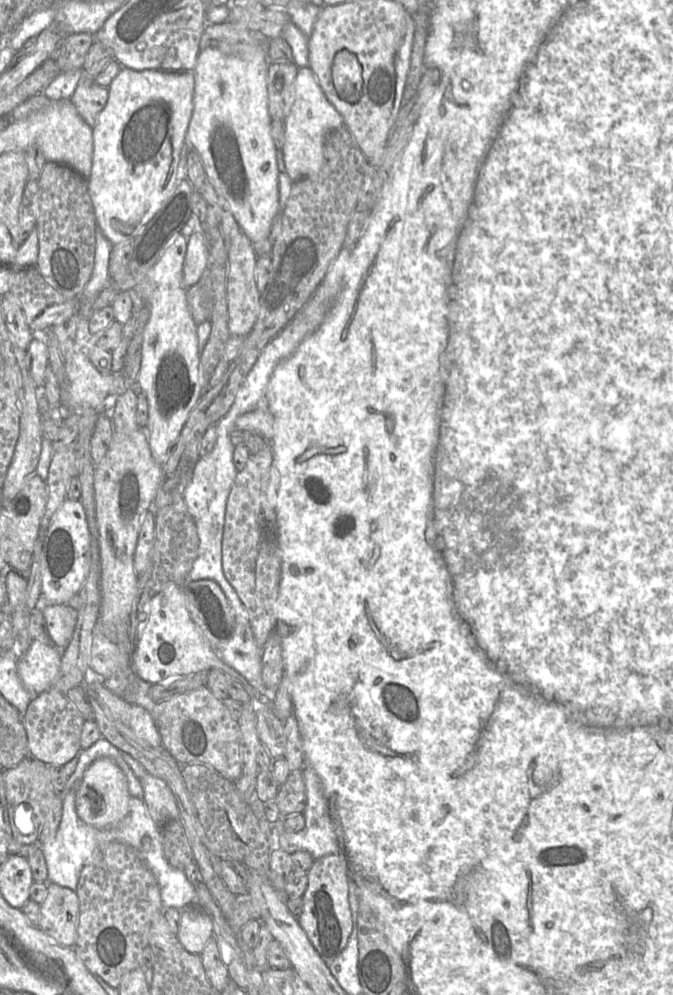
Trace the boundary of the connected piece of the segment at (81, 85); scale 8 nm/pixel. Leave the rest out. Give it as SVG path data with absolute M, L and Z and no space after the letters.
M84 74L70 98L77 113L91 127L95 125L107 100L108 89L97 85L93 78L87 78Z

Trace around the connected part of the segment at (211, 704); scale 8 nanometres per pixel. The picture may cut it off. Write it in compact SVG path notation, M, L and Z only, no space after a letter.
M208 688L177 694L158 706L156 725L162 747L181 765L200 763L212 767L222 777L235 781L242 774L243 756L240 725L228 708Z

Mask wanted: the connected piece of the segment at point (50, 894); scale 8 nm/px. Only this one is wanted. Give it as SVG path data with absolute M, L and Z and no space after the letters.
M47 882L47 896L40 904L39 928L53 941L74 947L77 940L79 900L76 891Z

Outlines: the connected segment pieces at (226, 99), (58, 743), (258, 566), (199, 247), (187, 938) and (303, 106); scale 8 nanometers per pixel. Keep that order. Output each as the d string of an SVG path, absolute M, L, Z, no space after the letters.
M241 45L235 50L234 54L225 54L211 47L200 51L192 71L195 83L193 112L186 144L197 150L215 191L227 202L234 219L251 243L255 243L270 237L274 219L280 210L277 149L271 136L268 110L268 59L265 46Z
M46 689L35 696L23 714L23 723L31 757L46 764L62 766L78 758L82 750L81 734L85 719L73 701L55 689Z
M266 443L258 453L251 454L245 467L236 473L227 498L222 538L224 574L247 609L250 629L254 638L262 645L265 645L274 631L275 601L278 596L277 586L281 579L282 560L277 526L278 492L279 472L274 464L270 443Z
M194 232L187 238L187 250L183 263L183 284L186 289L198 283L209 264L205 234Z
M193 906L182 910L177 938L187 951L200 955L213 937L214 922L209 913Z
M309 67L298 68L295 80L295 100L283 124L285 143L282 154L286 173L290 179L296 181L306 176L320 175L325 163L325 138L331 131L344 126L344 120L328 101Z

